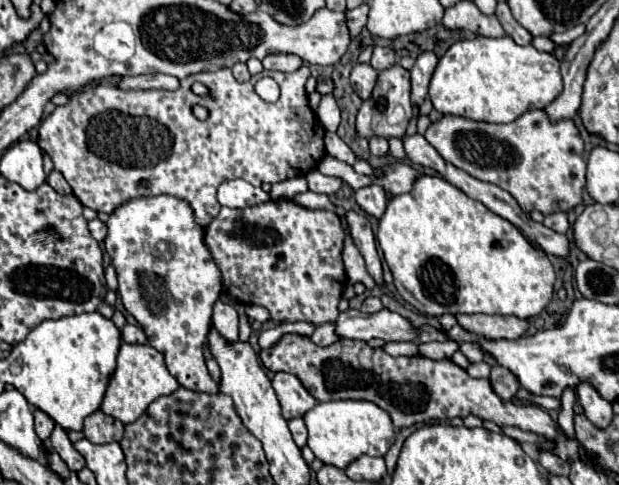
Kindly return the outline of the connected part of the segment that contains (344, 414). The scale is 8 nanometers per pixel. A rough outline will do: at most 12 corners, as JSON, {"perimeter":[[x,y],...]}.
{"perimeter":[[373,401],[317,403],[307,445],[345,469],[395,443],[389,413]]}

